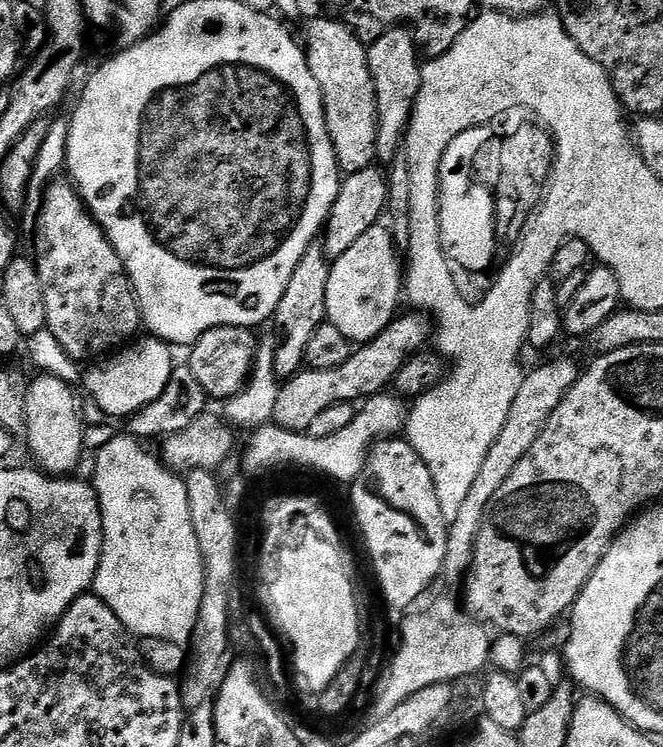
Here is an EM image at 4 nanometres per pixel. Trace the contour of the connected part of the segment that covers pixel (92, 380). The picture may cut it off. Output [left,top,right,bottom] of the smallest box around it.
[85,339,174,418]

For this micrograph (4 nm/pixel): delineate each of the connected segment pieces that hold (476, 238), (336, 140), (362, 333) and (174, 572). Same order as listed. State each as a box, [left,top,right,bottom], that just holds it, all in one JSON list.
[[439,125,498,272],[306,18,380,174],[326,226,405,342],[90,434,204,645]]

